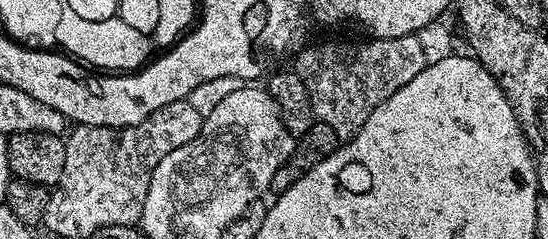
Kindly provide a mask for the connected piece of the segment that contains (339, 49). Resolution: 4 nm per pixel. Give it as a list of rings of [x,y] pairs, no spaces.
[[[418,36],[371,37],[366,40],[327,41],[324,45],[300,48],[294,54],[293,71],[301,83],[305,83],[305,91],[309,91],[315,119],[329,123],[340,139],[354,137],[362,129],[365,119],[369,119],[369,115],[373,115],[373,111],[385,103],[393,91],[421,75],[427,65]]]

